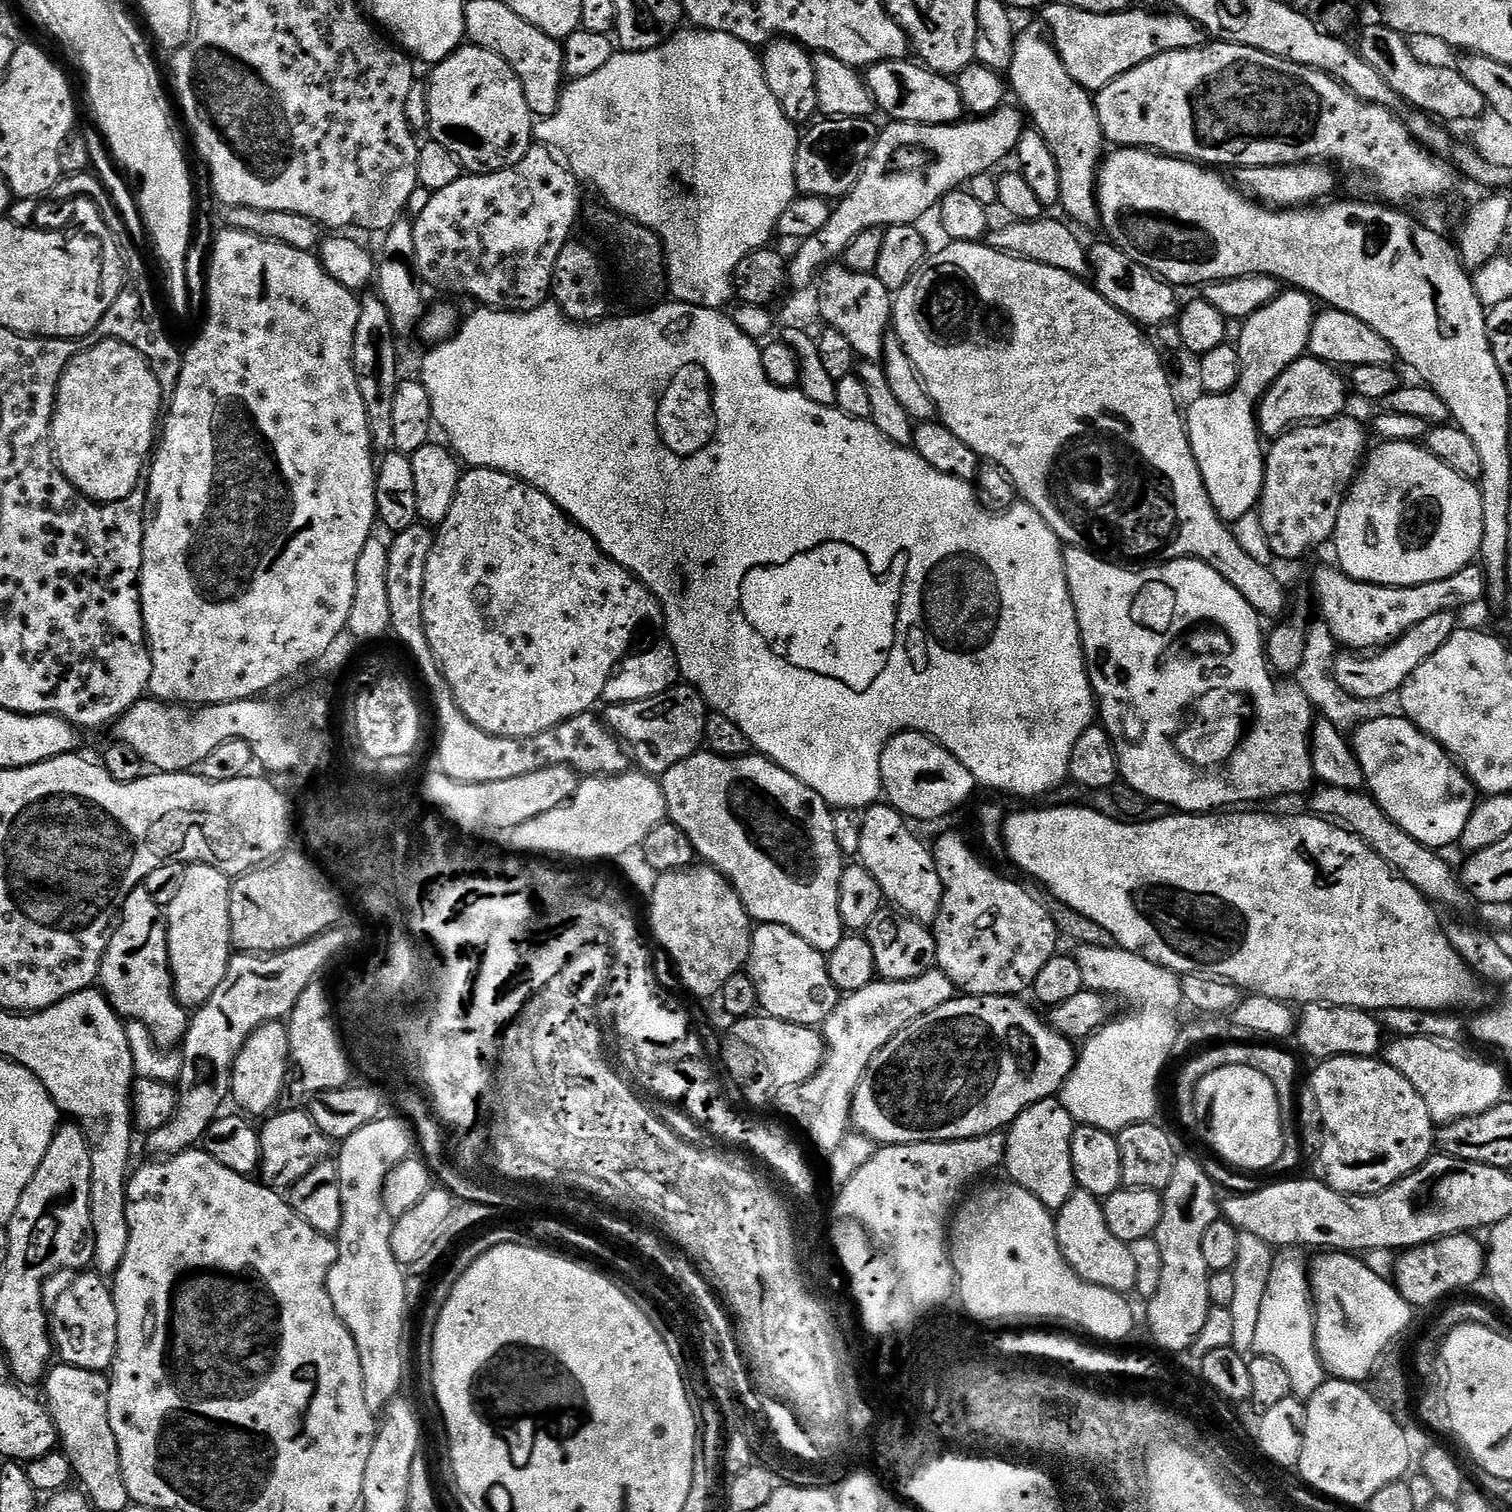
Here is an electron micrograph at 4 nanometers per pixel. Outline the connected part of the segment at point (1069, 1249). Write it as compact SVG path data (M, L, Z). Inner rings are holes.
M1077 1191L1070 1194L1066 1206L1055 1213L1056 1237L1062 1254L1076 1273L1094 1286L1114 1290L1121 1294L1132 1294L1136 1291L1138 1269L1130 1255L1131 1244L1122 1242L1110 1230L1101 1197L1089 1192Z

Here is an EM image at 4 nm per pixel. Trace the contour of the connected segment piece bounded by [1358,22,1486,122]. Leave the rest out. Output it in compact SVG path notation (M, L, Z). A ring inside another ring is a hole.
M1377 22L1360 32L1358 51L1374 70L1378 70L1386 82L1396 91L1401 101L1406 100L1413 109L1426 112L1429 116L1442 122L1456 119L1473 119L1486 111L1486 101L1478 86L1470 86L1460 73L1459 67L1443 68L1440 64L1420 64L1418 57L1412 53L1407 39L1390 30L1387 24Z

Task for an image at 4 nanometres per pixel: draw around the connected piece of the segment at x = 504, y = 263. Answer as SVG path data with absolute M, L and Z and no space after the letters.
M534 146L514 166L506 170L498 170L490 174L461 174L458 182L446 186L446 190L438 190L432 193L430 202L427 203L426 210L420 216L415 217L412 229L414 230L414 254L416 263L414 265L419 279L425 285L437 288L440 292L457 292L460 296L473 296L477 305L494 308L501 312L529 312L534 310L539 304L545 303L549 299L552 286L552 275L554 274L554 262L558 262L558 254L562 254L562 246L566 246L573 239L572 227L576 224L576 219L580 216L580 188L572 171L567 163L558 159L557 153L547 146Z

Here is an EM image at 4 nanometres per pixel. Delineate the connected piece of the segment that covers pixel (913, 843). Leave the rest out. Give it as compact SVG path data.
M877 802L863 809L863 813L859 863L878 878L878 886L882 886L885 901L891 907L900 909L920 924L931 925L940 912L944 887L929 845L924 845L907 828L905 817L887 802Z

